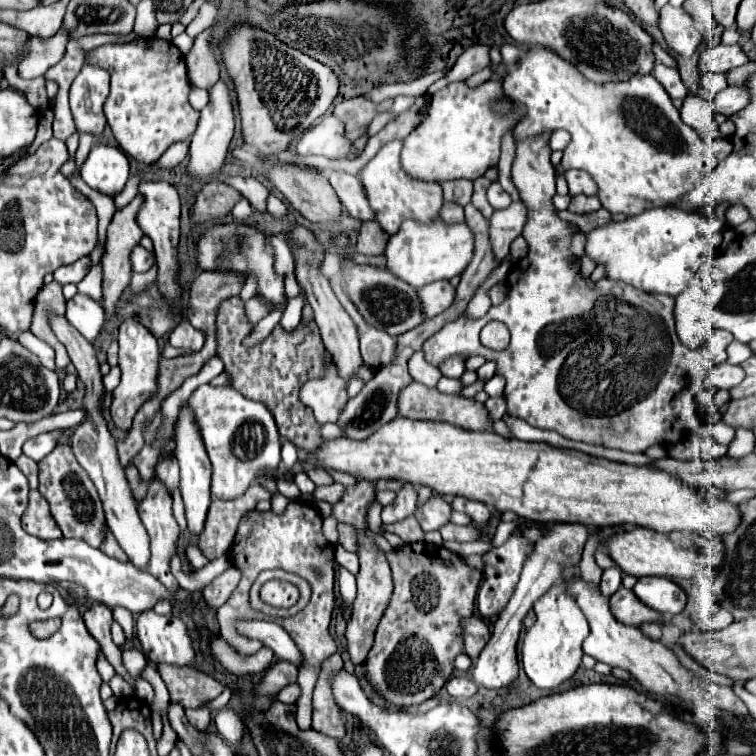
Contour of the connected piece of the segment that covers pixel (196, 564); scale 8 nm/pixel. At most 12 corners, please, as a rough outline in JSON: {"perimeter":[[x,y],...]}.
{"perimeter":[[195,542],[185,548],[185,560],[199,570],[207,564]]}

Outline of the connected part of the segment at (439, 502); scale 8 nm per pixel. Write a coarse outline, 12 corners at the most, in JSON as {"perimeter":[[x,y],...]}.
{"perimeter":[[433,496],[415,518],[425,532],[451,518],[451,506]]}

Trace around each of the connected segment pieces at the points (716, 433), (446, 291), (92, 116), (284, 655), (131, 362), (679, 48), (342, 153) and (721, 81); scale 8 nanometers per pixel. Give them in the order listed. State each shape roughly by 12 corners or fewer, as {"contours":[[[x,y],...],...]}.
{"contours":[[[723,420],[713,424],[713,438],[719,444],[727,444],[735,436],[735,428]],[[449,280],[419,288],[425,318],[451,306],[455,288]],[[83,66],[71,86],[81,134],[101,136],[109,74]],[[243,620],[237,628],[247,638],[269,646],[277,658],[299,668],[303,654],[279,624]],[[139,322],[119,326],[121,384],[111,418],[129,432],[157,394],[159,346]],[[665,4],[659,28],[667,46],[685,58],[701,42],[693,18]],[[327,114],[297,140],[299,154],[345,158],[345,124]],[[703,74],[703,90],[715,96],[727,86],[727,74]]]}

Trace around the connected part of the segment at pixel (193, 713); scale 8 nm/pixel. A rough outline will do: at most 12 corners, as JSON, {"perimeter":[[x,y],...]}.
{"perimeter":[[207,708],[185,710],[197,730],[207,730],[211,714]]}

